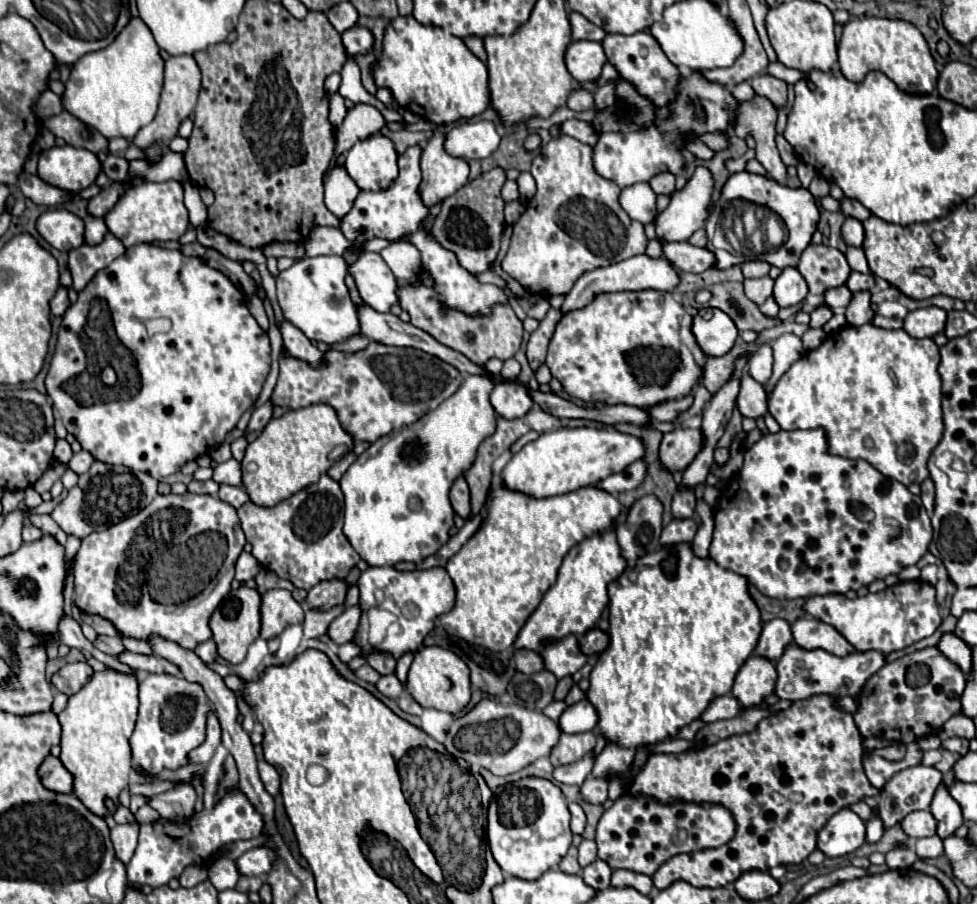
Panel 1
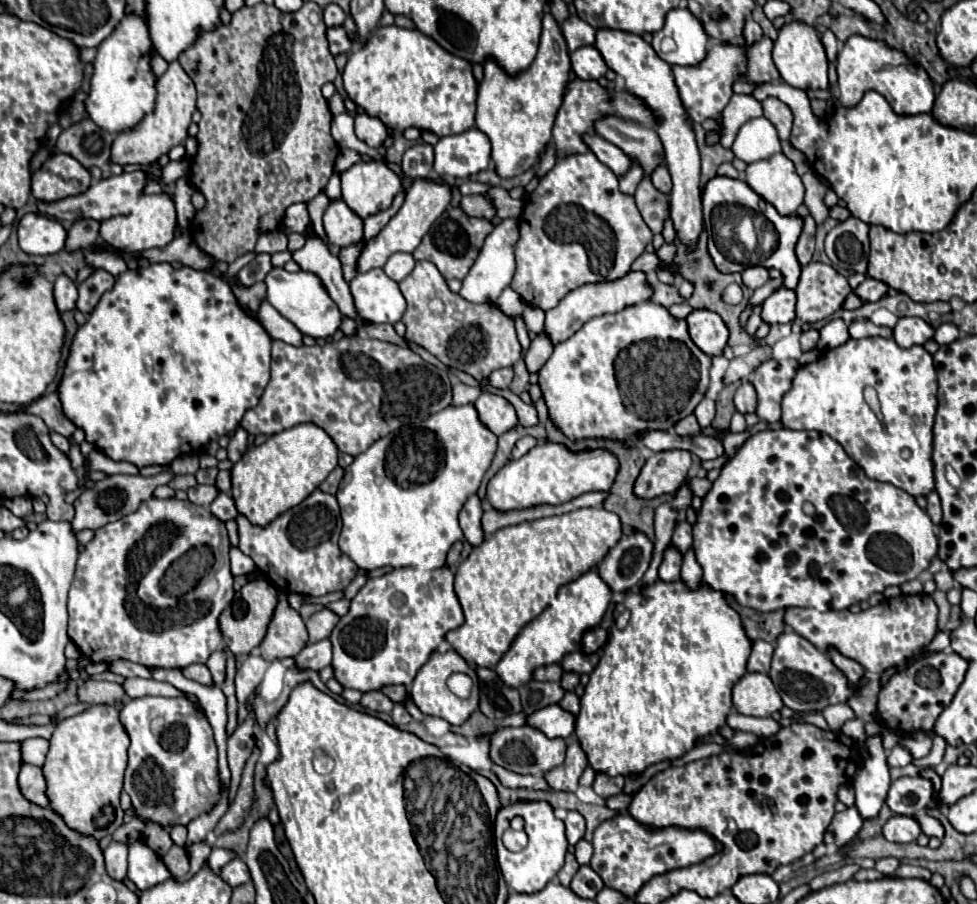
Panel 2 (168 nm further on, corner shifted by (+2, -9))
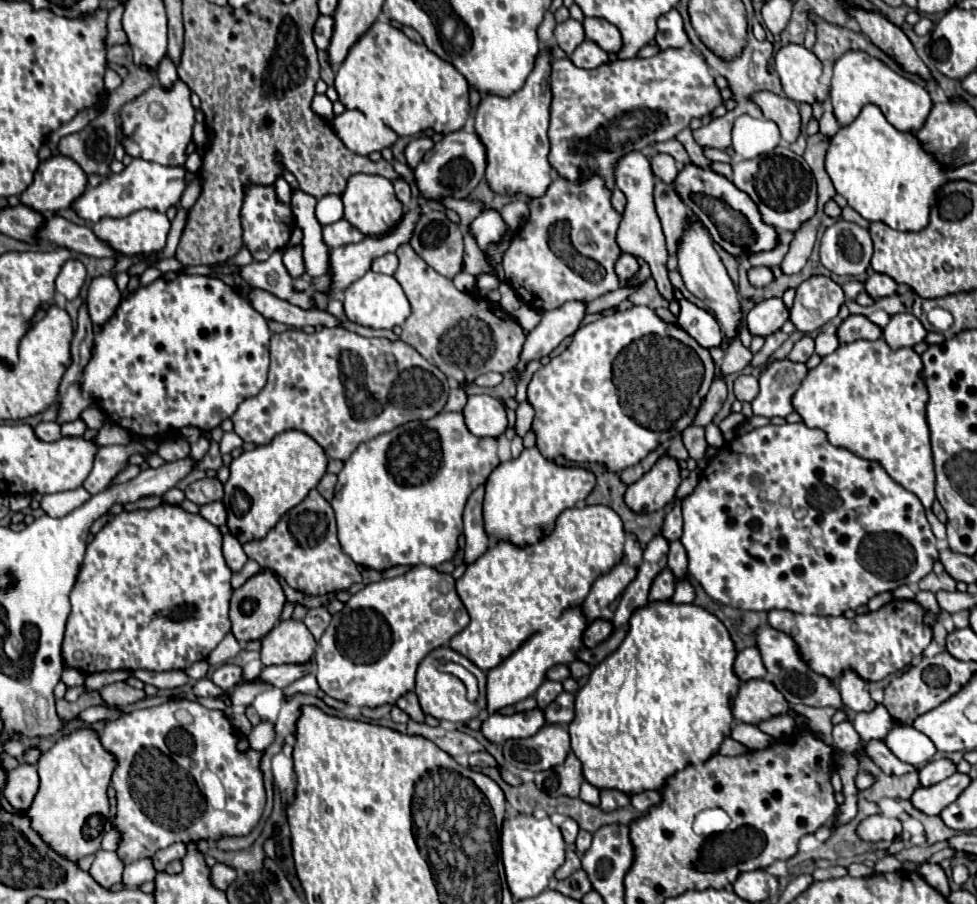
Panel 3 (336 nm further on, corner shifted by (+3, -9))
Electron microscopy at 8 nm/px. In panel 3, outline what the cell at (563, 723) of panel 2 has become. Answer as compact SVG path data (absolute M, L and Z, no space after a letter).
M536 707L532 711L514 713L514 715L508 715L508 717L496 713L482 723L482 733L492 743L504 743L506 739L532 737L544 725L546 725L544 711Z

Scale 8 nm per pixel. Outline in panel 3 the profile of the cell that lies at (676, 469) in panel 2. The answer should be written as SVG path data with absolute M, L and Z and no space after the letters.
M670 455L660 457L642 479L628 485L624 501L632 511L652 513L674 499L680 485L680 465Z

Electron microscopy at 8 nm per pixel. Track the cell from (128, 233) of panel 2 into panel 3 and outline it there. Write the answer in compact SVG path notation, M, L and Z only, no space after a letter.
M136 211L124 219L100 219L92 231L124 255L156 253L166 245L170 219L160 211Z

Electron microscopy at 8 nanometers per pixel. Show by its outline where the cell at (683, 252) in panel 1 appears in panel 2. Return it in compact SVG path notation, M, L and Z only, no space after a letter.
M643 253L641 257L635 259L635 263L631 265L631 271L643 271L643 273L649 273L649 271L655 271L659 265L659 259L655 253Z

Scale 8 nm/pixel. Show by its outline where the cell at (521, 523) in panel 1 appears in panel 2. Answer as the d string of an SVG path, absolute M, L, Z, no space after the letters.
M603 507L577 509L565 515L553 515L531 523L519 523L513 527L499 529L479 547L473 547L471 555L459 565L455 573L455 593L465 613L465 625L447 633L449 645L467 663L473 663L477 667L495 667L499 659L507 653L517 633L529 621L533 621L545 607L549 607L549 601L557 597L559 587L575 581L589 569L597 567L599 561L609 553L609 549L619 539L621 539L621 523L617 515L605 511Z

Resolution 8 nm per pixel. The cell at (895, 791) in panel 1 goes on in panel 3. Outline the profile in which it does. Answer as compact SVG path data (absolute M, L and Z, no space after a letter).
M948 759L930 761L924 769L920 769L920 787L930 787L930 785L950 777L954 771L956 771L956 767Z

